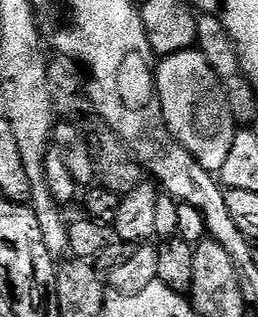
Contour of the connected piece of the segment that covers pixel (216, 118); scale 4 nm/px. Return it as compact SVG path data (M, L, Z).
M198 48L174 52L160 58L154 70L156 93L160 95L162 112L170 132L202 164L202 168L218 172L226 164L226 155L236 135L238 124L232 118L220 77L210 68L210 60Z

